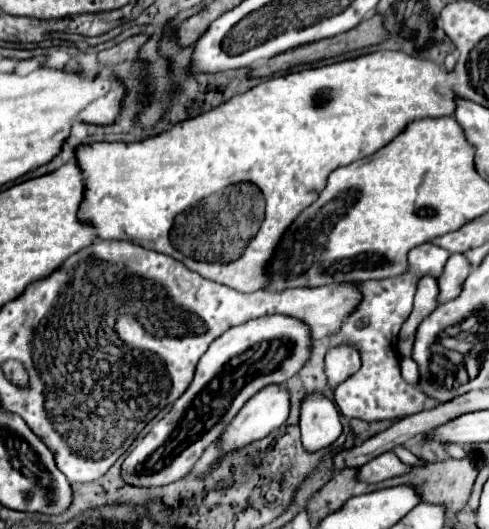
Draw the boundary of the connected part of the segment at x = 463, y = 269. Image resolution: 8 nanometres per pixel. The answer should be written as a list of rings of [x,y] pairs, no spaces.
[[[452,254],[444,266],[444,272],[438,278],[438,302],[448,302],[458,296],[464,280],[470,274],[470,264],[462,254]]]

